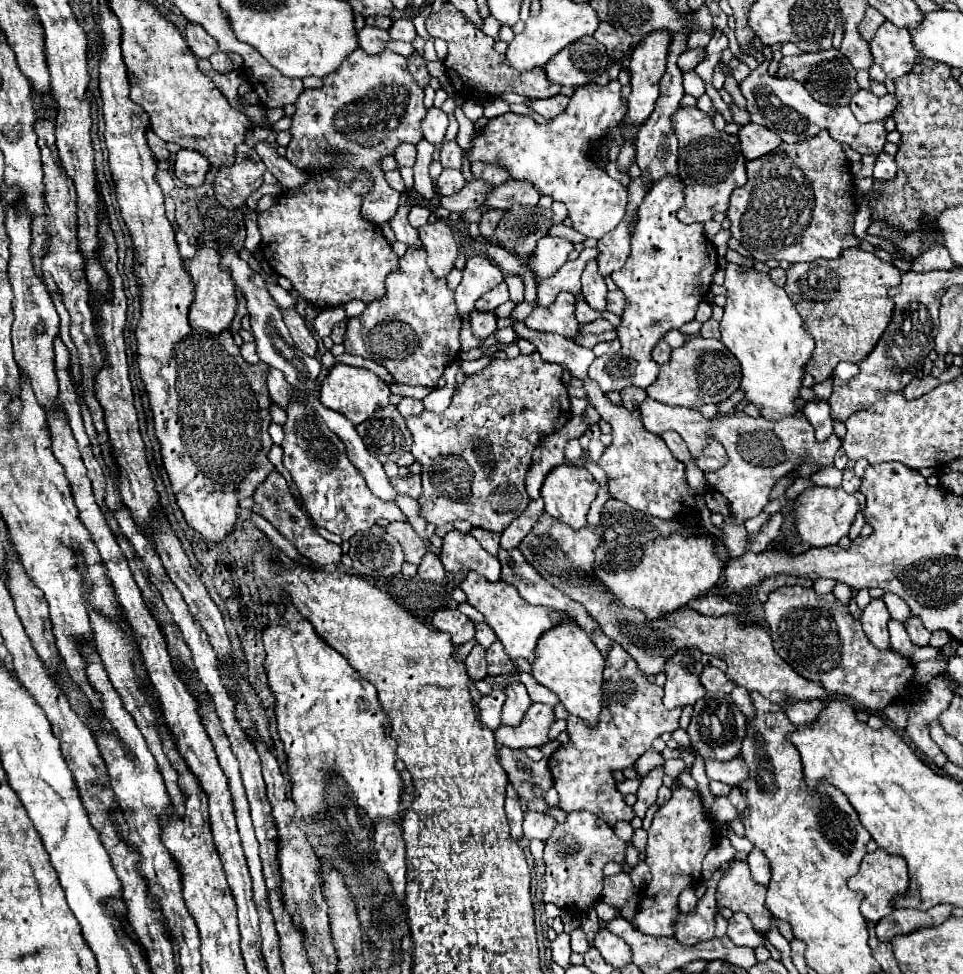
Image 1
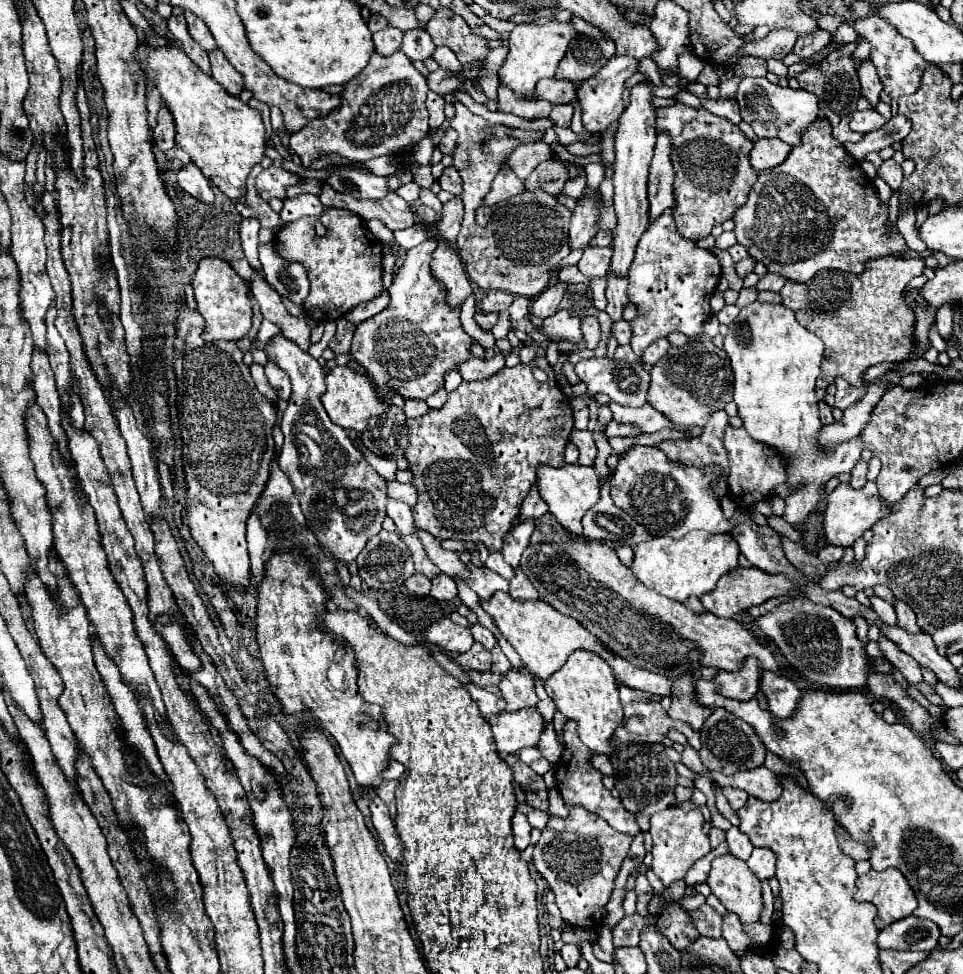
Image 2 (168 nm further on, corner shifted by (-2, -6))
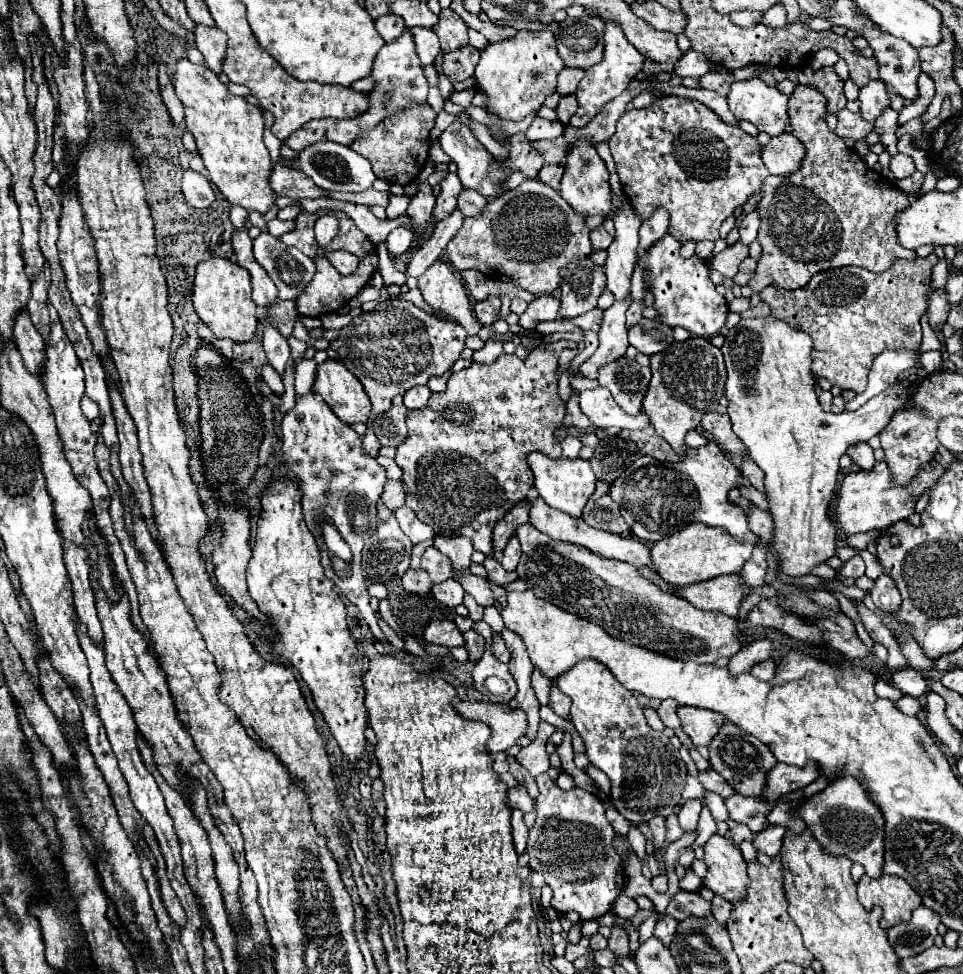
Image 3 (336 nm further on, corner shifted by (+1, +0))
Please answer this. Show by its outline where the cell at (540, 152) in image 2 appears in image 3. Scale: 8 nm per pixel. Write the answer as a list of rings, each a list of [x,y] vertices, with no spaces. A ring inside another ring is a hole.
[[[564,137],[558,139],[544,139],[544,141],[534,141],[532,143],[536,149],[542,151],[546,163],[562,163],[568,155],[568,143]]]

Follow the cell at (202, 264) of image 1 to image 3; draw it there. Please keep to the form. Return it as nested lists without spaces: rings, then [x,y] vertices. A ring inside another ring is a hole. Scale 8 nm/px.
[[[210,259],[196,267],[196,279],[194,279],[194,309],[202,323],[218,337],[218,339],[232,339],[232,341],[250,341],[254,337],[258,317],[256,317],[256,303],[250,297],[252,283],[250,273],[236,265],[230,259]]]

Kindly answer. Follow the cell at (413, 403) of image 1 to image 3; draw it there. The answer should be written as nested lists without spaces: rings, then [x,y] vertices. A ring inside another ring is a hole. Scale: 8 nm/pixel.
[[[412,387],[404,393],[404,405],[408,409],[422,409],[422,407],[426,407],[430,393],[432,391],[428,387]]]

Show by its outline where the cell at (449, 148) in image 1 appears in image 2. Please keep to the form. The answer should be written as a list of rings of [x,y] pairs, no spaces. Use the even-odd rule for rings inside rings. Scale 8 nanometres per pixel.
[[[445,167],[443,175],[439,177],[439,185],[441,185],[441,189],[445,189],[445,191],[449,191],[449,193],[453,193],[453,195],[459,195],[461,189],[463,189],[463,187],[461,187],[461,185],[463,185],[461,175],[457,173],[455,167]]]

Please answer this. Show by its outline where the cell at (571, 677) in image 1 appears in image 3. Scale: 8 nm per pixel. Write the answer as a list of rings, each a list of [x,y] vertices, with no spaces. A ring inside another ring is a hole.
[[[592,659],[580,661],[578,665],[574,665],[570,671],[566,671],[554,681],[558,683],[560,691],[564,691],[572,699],[572,709],[570,709],[572,723],[586,745],[586,755],[590,763],[608,775],[612,783],[612,801],[620,811],[620,815],[626,817],[636,827],[648,823],[656,815],[668,817],[672,809],[682,801],[682,791],[686,785],[688,771],[678,755],[678,749],[670,745],[670,739],[664,733],[656,733],[654,729],[648,727],[642,707],[634,697],[634,693],[626,691],[626,687],[622,687],[614,679],[614,675],[610,675],[610,671],[602,667],[602,663],[596,663]]]

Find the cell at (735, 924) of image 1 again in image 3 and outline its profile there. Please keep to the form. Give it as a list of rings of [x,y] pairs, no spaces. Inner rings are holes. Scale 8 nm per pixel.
[[[714,895],[714,899],[712,899],[712,913],[714,913],[714,917],[716,917],[716,921],[720,925],[726,925],[726,921],[730,917],[730,909],[732,909],[732,903],[730,901]]]

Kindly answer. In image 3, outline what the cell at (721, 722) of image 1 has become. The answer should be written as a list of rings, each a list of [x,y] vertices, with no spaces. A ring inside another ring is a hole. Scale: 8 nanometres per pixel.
[[[726,723],[716,735],[716,739],[710,743],[708,751],[710,767],[718,771],[736,793],[744,797],[762,797],[762,783],[766,783],[766,771],[770,771],[770,767],[774,767],[776,763],[774,755],[770,755],[770,749],[762,741],[748,735],[734,723]]]

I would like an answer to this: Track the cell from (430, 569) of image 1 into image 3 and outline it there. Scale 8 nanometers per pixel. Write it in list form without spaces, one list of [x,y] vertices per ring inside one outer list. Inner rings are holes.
[[[448,579],[448,581],[444,581],[444,583],[434,585],[434,587],[432,587],[432,595],[434,595],[434,599],[436,599],[438,603],[454,609],[456,605],[462,603],[462,599],[464,599],[464,589],[462,589],[462,585],[460,585],[456,579]]]

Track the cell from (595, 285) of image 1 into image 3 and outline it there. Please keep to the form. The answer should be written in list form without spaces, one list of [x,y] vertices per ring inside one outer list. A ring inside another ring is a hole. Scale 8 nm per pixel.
[[[600,225],[590,233],[590,241],[594,249],[606,249],[612,243],[612,237],[606,233],[606,229]]]

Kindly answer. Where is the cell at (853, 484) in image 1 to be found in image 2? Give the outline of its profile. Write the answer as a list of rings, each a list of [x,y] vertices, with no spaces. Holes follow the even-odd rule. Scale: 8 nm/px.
[[[859,461],[859,463],[853,467],[853,471],[851,471],[851,481],[849,481],[849,485],[851,485],[853,489],[861,489],[861,487],[867,483],[865,475],[867,475],[867,463],[865,463],[865,461]]]

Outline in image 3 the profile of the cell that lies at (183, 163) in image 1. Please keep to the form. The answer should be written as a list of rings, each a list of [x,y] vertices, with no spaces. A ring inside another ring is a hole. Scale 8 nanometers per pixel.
[[[186,169],[184,177],[182,177],[182,193],[184,193],[186,201],[192,207],[198,207],[198,209],[210,207],[212,201],[216,199],[214,191],[212,191],[212,187],[208,183],[208,179],[202,177],[196,171],[190,171],[190,169]]]

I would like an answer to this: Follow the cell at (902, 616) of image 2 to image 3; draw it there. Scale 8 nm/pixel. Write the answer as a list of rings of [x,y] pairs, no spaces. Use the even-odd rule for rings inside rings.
[[[882,573],[882,575],[876,579],[870,595],[872,595],[872,599],[874,599],[874,605],[876,605],[878,609],[886,611],[886,613],[896,611],[896,609],[900,607],[900,603],[902,603],[900,593],[898,593],[898,589],[896,589],[896,583],[894,583],[894,579],[892,579],[888,573]]]

